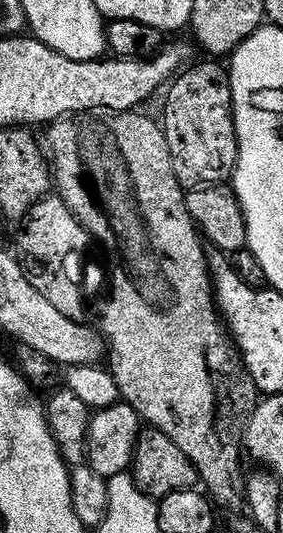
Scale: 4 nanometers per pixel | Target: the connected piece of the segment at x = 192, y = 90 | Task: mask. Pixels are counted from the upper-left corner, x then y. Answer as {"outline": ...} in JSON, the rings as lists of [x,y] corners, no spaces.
{"outline":[[[205,60],[209,61],[190,64],[184,71],[178,72],[164,90],[163,128],[167,151],[171,151],[171,167],[175,167],[175,175],[185,187],[224,182],[237,162],[229,71],[222,62],[221,65],[217,62],[220,60]]]}

